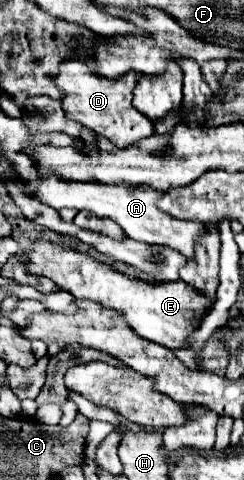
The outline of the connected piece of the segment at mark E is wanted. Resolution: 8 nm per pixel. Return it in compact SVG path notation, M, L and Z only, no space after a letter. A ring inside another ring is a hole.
M37 238L35 244L19 256L31 276L45 276L53 280L61 290L67 290L73 298L93 300L105 308L113 308L123 314L125 322L133 332L149 342L157 342L167 346L169 350L189 348L189 334L201 326L201 318L207 310L213 308L213 300L197 294L183 280L175 282L155 282L155 280L139 280L131 278L87 254L75 252L65 246L57 246L49 240ZM193 318L197 322L193 322Z

